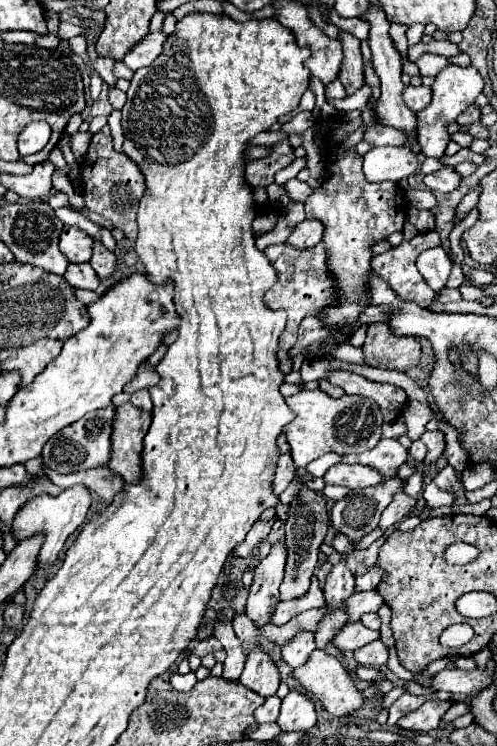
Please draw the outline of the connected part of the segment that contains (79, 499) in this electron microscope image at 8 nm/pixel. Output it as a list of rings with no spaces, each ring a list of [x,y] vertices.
[[[75,485],[71,489],[65,489],[59,497],[39,495],[35,499],[27,501],[27,505],[23,505],[23,509],[19,511],[19,517],[15,517],[15,533],[19,533],[19,541],[23,541],[31,535],[37,535],[37,533],[45,535],[45,543],[39,553],[39,569],[57,561],[57,555],[63,549],[67,537],[73,535],[83,525],[89,505],[91,505],[91,495],[83,485]]]

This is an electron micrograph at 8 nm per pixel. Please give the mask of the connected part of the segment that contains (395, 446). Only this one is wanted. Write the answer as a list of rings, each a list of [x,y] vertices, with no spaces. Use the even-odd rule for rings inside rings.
[[[381,439],[375,449],[344,455],[342,462],[346,464],[361,463],[361,465],[379,469],[387,481],[397,475],[397,467],[403,465],[405,459],[407,459],[407,449],[397,439]]]

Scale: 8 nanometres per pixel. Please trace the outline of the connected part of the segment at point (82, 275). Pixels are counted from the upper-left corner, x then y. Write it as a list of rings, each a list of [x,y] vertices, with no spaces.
[[[79,263],[79,265],[69,265],[65,275],[63,275],[75,289],[91,289],[95,291],[99,287],[99,277],[93,271],[89,263]]]

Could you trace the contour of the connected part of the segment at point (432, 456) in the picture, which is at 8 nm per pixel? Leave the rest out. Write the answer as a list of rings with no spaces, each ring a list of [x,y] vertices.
[[[440,430],[425,431],[421,436],[421,441],[427,445],[429,453],[425,457],[425,463],[433,463],[445,449],[444,433]]]

